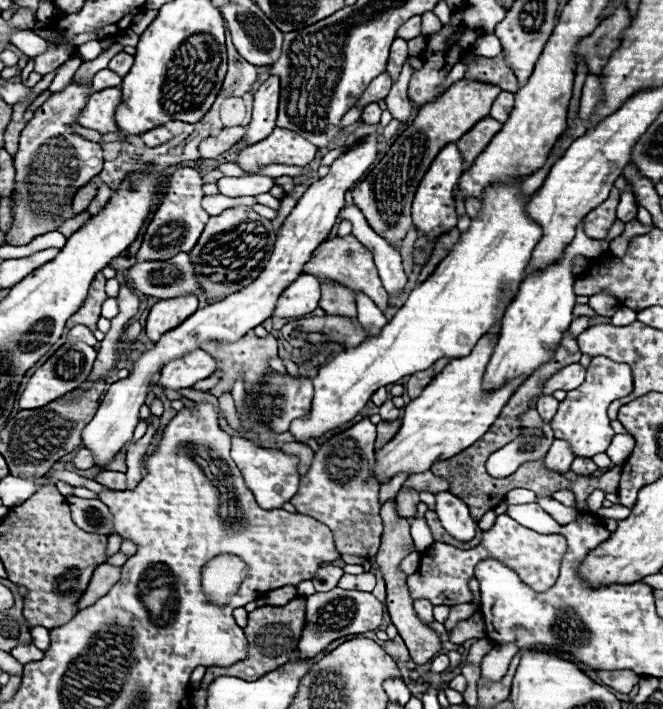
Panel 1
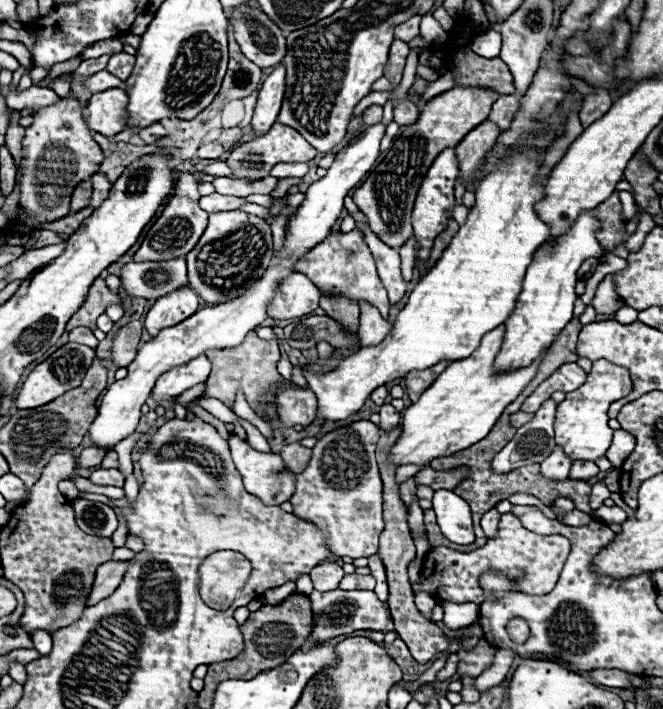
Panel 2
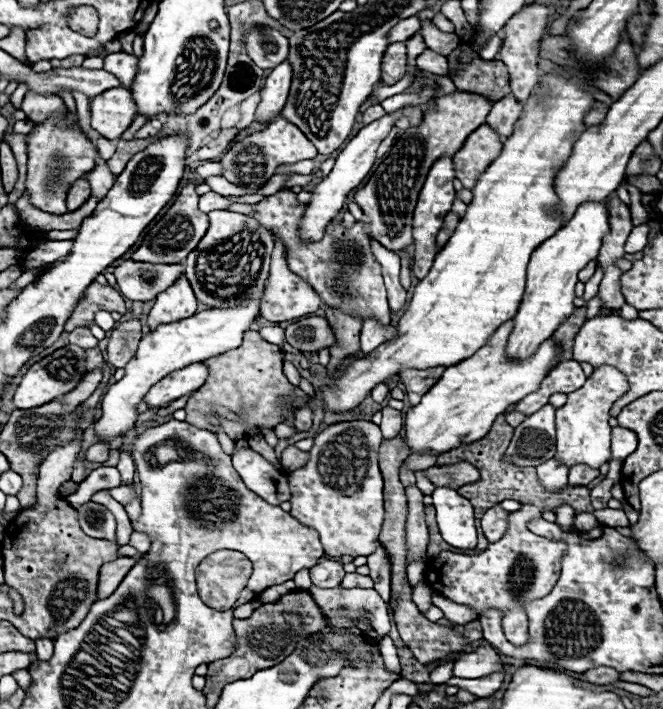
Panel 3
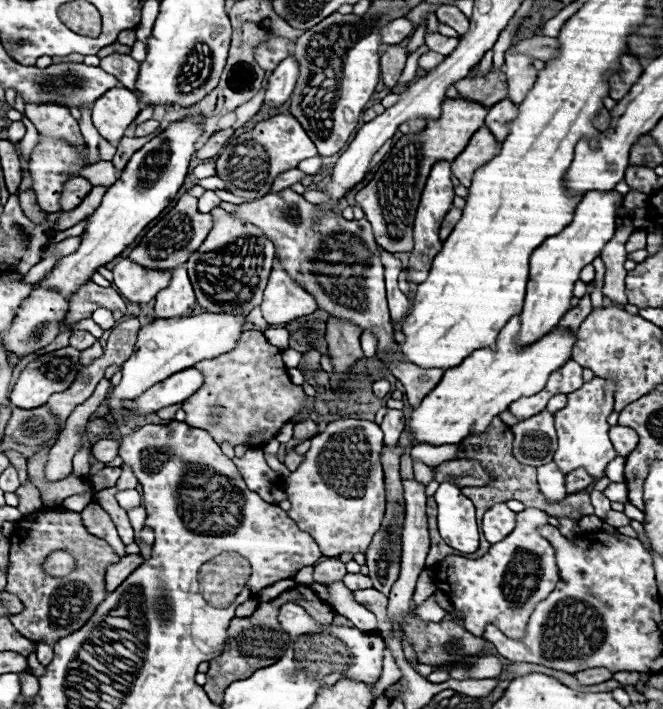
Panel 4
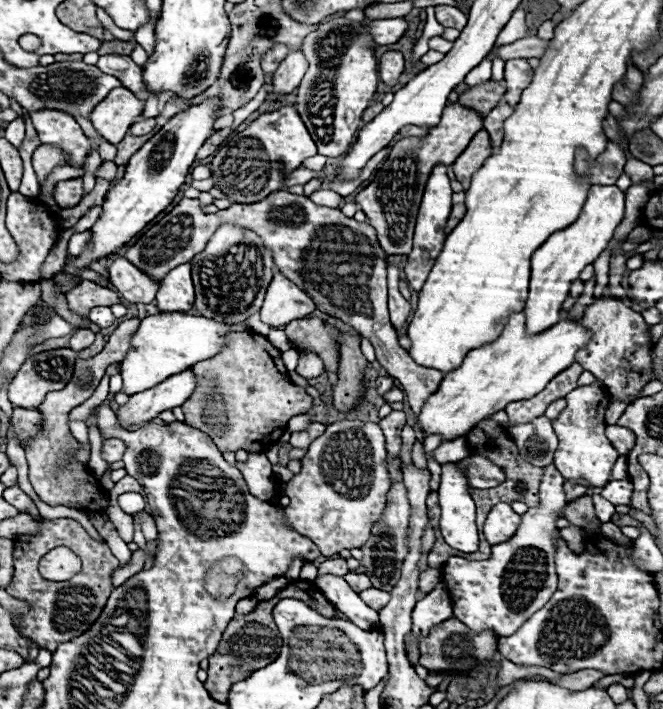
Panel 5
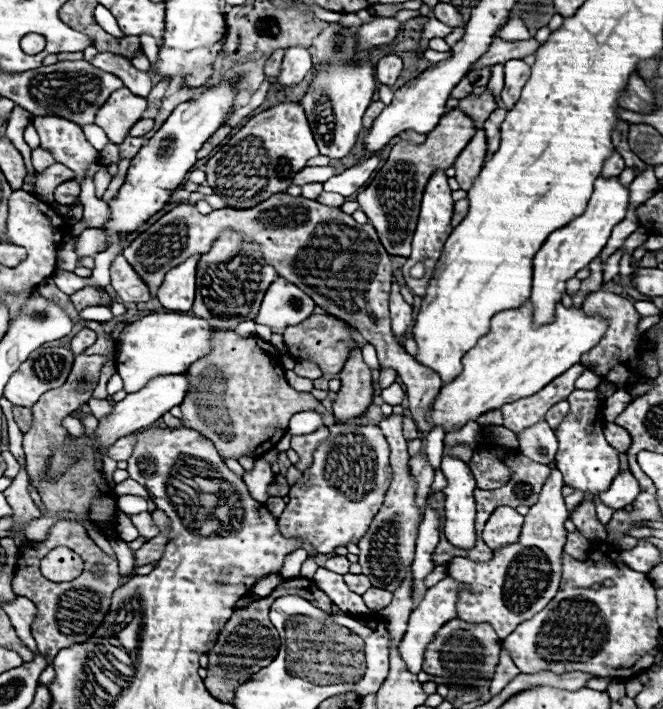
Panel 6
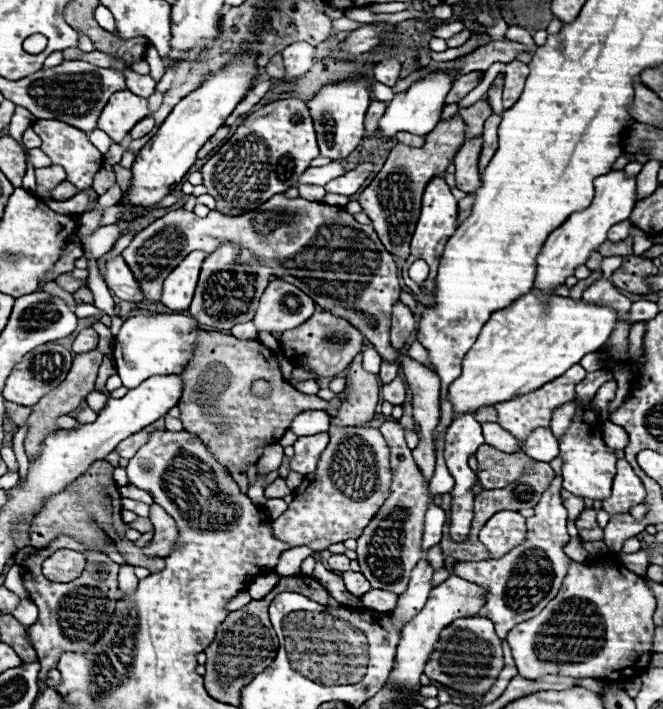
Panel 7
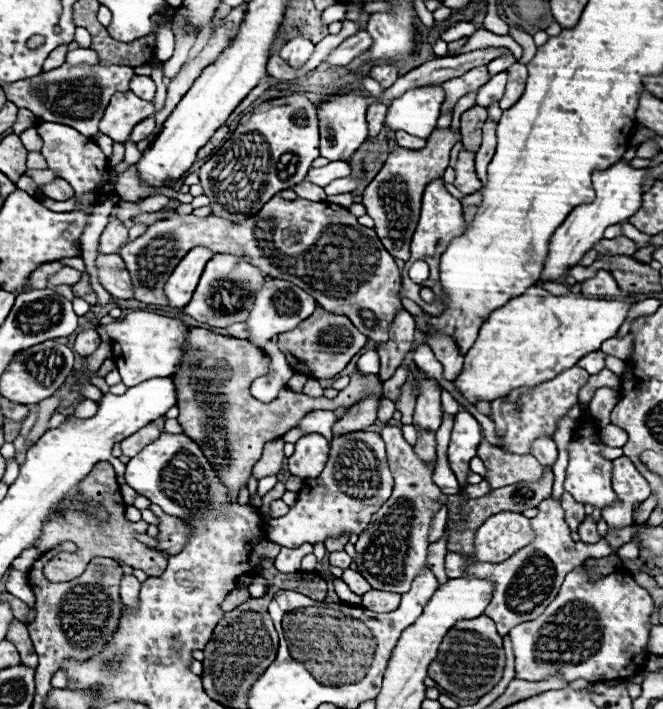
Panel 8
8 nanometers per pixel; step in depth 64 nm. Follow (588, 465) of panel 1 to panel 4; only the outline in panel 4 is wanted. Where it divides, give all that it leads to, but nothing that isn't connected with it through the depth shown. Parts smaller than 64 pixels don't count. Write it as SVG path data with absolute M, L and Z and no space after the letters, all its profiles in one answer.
M584 470L572 472L572 476L566 476L566 490L568 490L568 494L576 494L576 492L586 490L592 482L594 480Z

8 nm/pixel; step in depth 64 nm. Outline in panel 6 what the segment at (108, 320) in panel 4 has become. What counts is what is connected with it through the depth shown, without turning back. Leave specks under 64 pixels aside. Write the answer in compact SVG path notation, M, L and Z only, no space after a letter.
M88 306L80 310L82 320L96 320L96 322L108 322L112 318L112 312L104 306Z

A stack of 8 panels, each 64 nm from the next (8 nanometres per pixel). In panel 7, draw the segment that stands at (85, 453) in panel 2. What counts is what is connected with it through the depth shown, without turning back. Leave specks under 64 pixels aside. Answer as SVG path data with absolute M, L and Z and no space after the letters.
M140 430L140 432L128 436L126 440L122 440L122 442L116 446L120 458L128 458L128 460L130 460L130 458L138 452L138 448L140 448L144 442L148 442L150 434L152 434L152 432L148 432L148 430Z

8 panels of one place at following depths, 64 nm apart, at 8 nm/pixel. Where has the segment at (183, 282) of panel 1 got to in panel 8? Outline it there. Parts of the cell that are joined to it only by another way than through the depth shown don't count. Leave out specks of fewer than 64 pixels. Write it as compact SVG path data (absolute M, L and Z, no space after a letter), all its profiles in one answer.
M98 254L96 268L98 268L98 280L110 296L124 300L132 298L132 282L118 254Z

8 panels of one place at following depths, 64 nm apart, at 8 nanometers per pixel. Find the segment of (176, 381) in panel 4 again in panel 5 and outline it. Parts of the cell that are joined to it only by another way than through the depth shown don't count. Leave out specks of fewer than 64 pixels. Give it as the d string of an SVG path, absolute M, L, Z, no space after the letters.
M184 370L180 374L168 376L166 380L144 392L132 394L128 402L118 408L118 426L144 426L160 412L182 406L184 400L188 400L188 396L192 394L192 388L196 388L196 376L192 376L190 370Z

